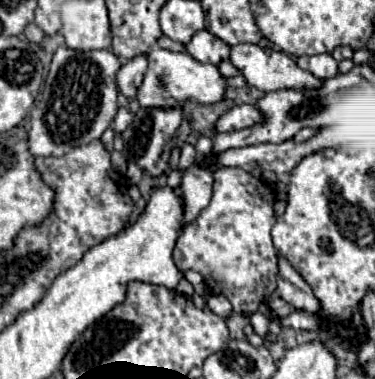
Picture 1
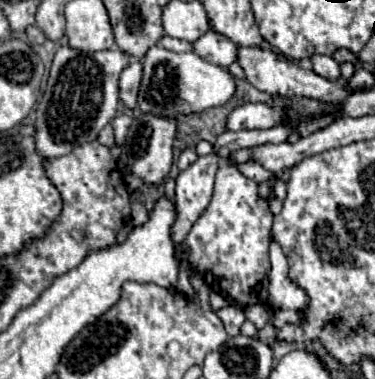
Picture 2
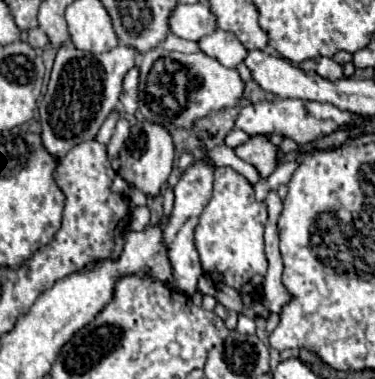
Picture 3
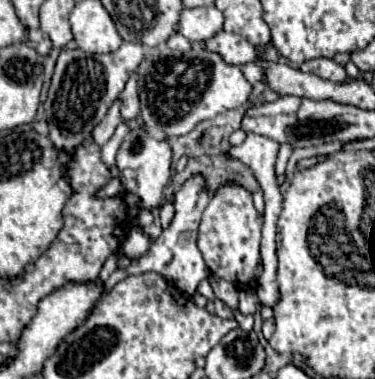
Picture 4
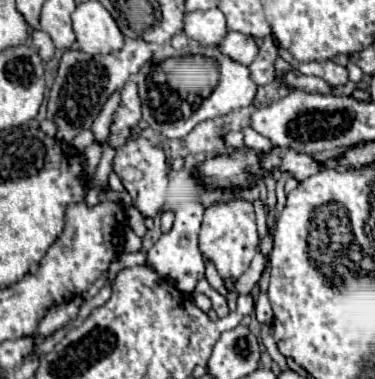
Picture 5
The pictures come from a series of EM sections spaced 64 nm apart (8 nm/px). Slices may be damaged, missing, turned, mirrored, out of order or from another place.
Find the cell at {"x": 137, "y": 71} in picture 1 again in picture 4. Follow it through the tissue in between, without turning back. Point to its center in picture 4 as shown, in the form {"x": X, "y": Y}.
{"x": 129, "y": 100}

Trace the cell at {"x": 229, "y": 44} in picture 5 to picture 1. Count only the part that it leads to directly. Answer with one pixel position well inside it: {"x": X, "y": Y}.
{"x": 204, "y": 46}

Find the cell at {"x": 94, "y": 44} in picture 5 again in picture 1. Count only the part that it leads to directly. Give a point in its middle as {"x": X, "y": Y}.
{"x": 86, "y": 26}

